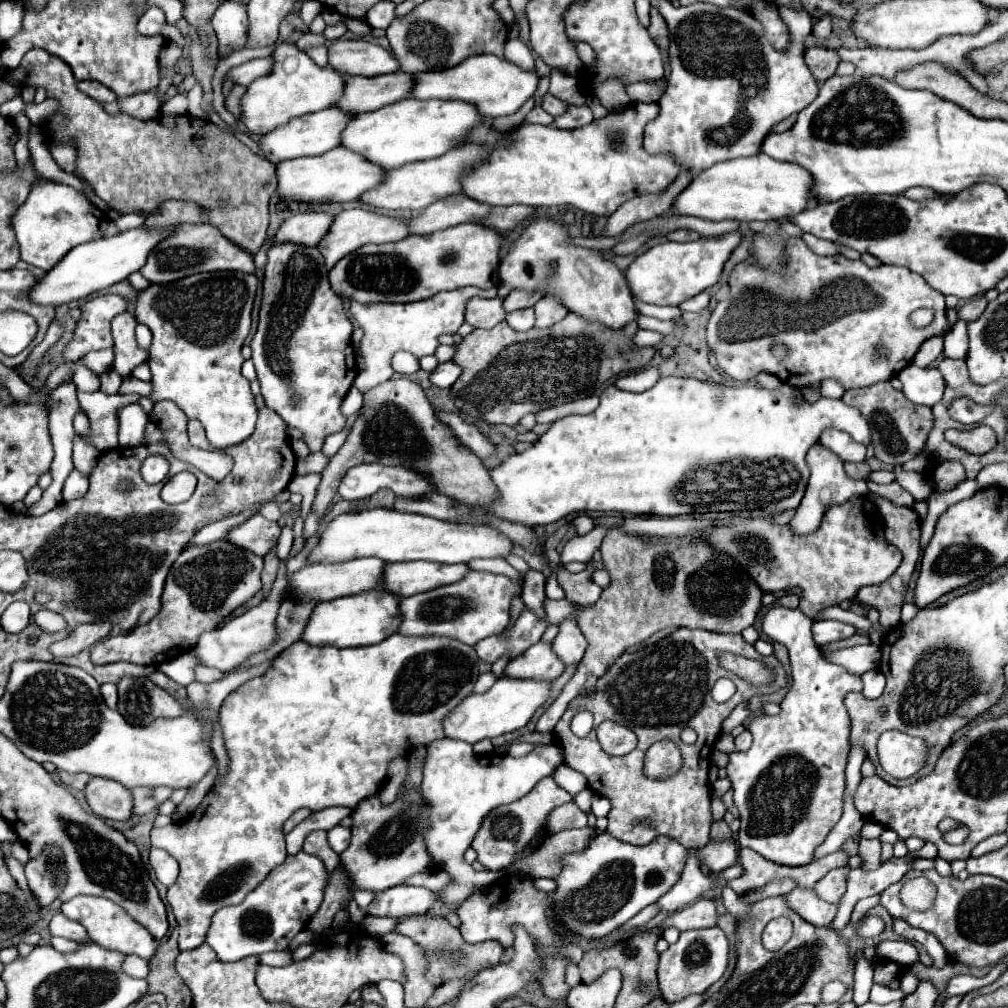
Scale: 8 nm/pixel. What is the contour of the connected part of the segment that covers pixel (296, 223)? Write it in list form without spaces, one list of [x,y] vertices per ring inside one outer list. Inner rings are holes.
[[[327,212],[295,214],[281,224],[275,242],[301,242],[305,246],[317,246],[329,232],[333,216]]]

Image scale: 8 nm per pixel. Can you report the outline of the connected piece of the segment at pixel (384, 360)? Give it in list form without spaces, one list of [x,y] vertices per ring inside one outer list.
[[[469,286],[469,288],[459,288],[459,290],[435,294],[429,300],[407,302],[407,304],[389,304],[389,302],[361,304],[357,300],[349,300],[349,312],[353,314],[359,328],[363,330],[361,352],[365,358],[365,368],[358,371],[353,386],[363,394],[363,392],[389,380],[393,375],[391,373],[391,358],[399,350],[411,352],[417,358],[423,358],[427,354],[435,354],[435,350],[439,346],[439,336],[447,334],[447,332],[455,334],[459,330],[459,326],[465,322],[463,306],[473,296],[493,298],[493,296],[497,296],[497,290],[495,288],[483,290],[483,288]]]

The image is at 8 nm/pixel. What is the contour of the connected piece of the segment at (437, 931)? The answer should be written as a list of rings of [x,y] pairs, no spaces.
[[[429,914],[431,918],[427,920],[419,920],[419,918],[409,918],[409,920],[403,920],[399,926],[397,926],[397,932],[399,934],[405,934],[409,936],[413,942],[421,944],[425,948],[425,954],[429,954],[429,980],[431,982],[437,982],[437,986],[449,982],[449,980],[455,980],[455,978],[463,978],[471,972],[477,972],[481,968],[489,968],[489,966],[495,966],[497,962],[501,962],[501,956],[503,956],[503,946],[497,942],[497,940],[487,940],[487,942],[479,942],[479,944],[467,944],[459,930],[453,928],[445,918],[441,916],[435,916],[435,914]]]

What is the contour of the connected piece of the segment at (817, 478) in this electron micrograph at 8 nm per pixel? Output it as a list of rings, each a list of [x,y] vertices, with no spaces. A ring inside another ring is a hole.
[[[820,443],[810,448],[806,456],[806,462],[809,468],[811,468],[811,478],[809,478],[805,496],[801,500],[801,506],[797,508],[795,516],[789,522],[789,528],[793,530],[793,534],[809,534],[809,532],[815,532],[819,528],[825,512],[831,506],[843,504],[843,502],[847,502],[853,496],[867,496],[869,494],[867,482],[855,482],[853,478],[849,478],[845,474],[845,470],[843,470],[843,461]]]

